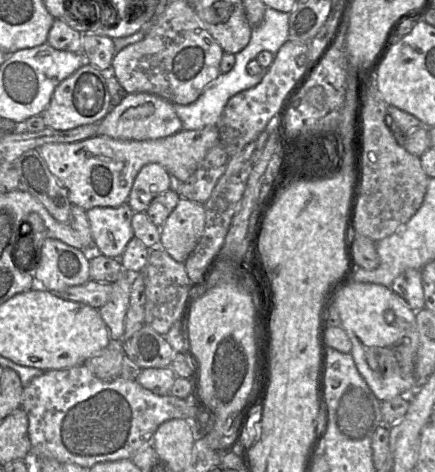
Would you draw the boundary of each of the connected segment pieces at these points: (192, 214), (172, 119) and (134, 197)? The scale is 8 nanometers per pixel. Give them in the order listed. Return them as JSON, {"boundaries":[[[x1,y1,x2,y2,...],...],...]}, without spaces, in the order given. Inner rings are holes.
{"boundaries":[[[180,197,160,227,159,245,172,259,184,263,202,236,204,225,203,204]],[[130,93,98,123,97,135,119,140,153,140,173,135,182,130,172,103,150,93]],[[146,164,137,173,126,203,134,213,145,212,151,202,170,186,170,174,163,166]]]}

